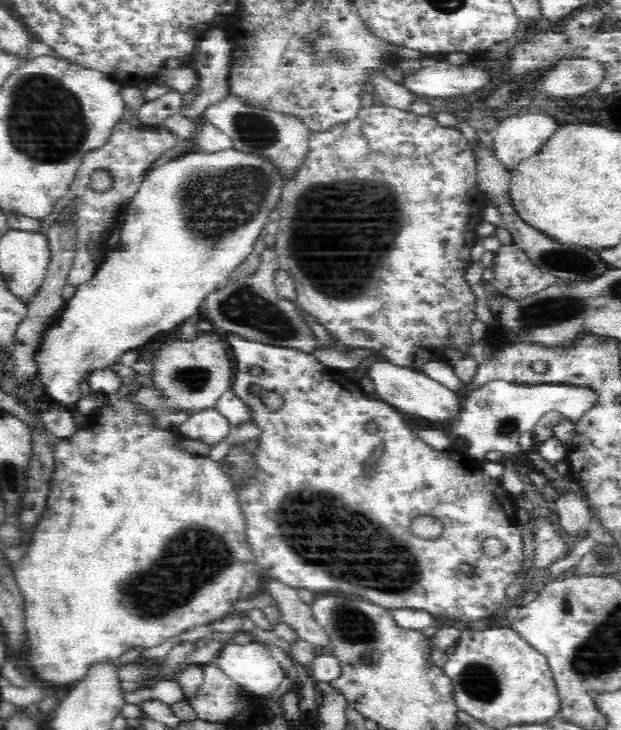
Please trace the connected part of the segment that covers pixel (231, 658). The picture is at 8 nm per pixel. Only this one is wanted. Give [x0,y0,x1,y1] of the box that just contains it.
[212,640,285,698]

